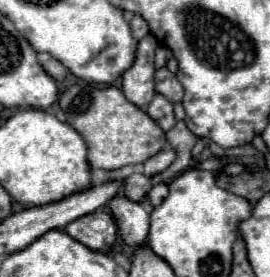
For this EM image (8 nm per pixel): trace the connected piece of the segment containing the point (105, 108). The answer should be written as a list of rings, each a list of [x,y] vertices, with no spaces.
[[[74,84],[60,96],[60,108],[66,114],[66,122],[86,140],[90,168],[116,170],[128,164],[140,164],[166,146],[162,128],[144,110],[130,104],[116,86],[96,88],[90,84]]]

